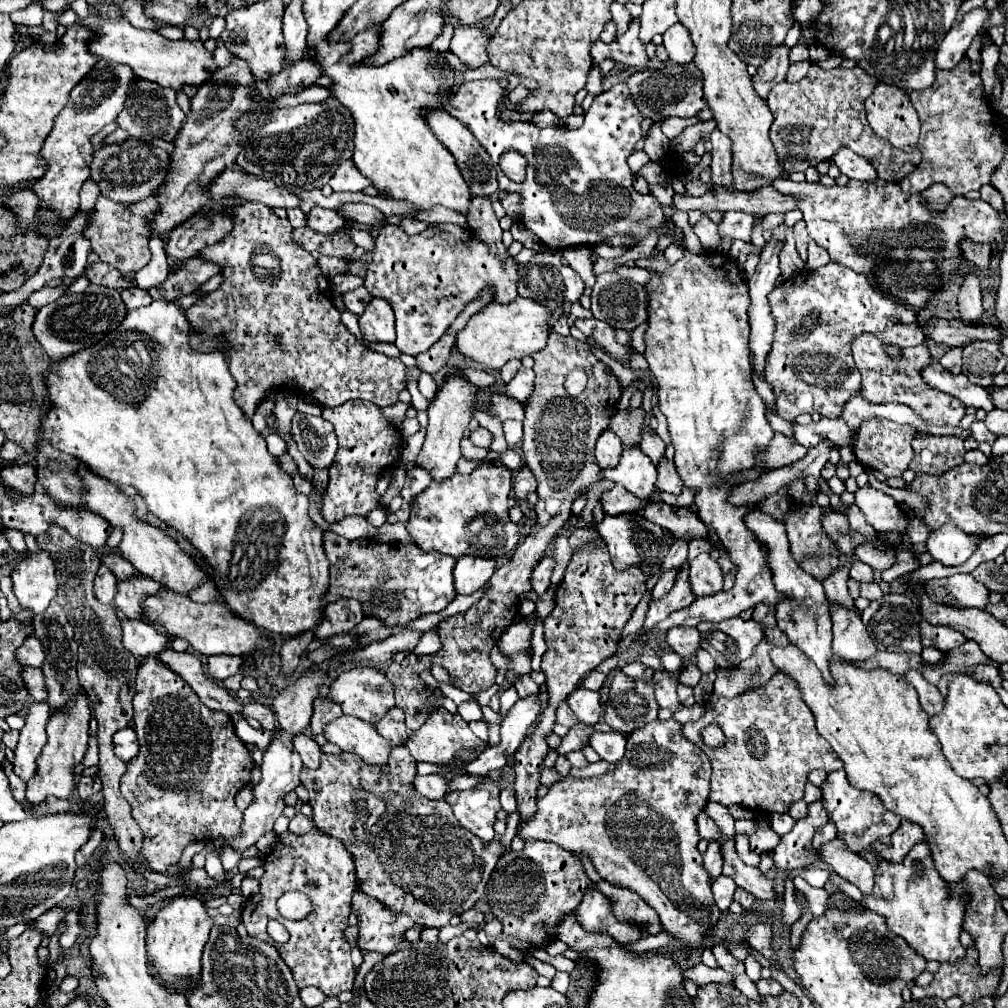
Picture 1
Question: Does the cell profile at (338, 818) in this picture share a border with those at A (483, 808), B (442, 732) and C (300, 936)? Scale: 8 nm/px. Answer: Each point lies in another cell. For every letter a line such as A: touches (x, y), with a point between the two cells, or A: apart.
A: touches (464, 826)
B: touches (410, 754)
C: touches (347, 850)

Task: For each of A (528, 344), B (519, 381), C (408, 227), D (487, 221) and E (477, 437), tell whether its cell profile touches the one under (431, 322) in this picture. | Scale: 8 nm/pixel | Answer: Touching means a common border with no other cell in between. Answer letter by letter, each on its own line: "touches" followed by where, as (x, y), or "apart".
A: touches (505, 303)
B: apart
C: touches (412, 234)
D: touches (486, 243)
E: apart

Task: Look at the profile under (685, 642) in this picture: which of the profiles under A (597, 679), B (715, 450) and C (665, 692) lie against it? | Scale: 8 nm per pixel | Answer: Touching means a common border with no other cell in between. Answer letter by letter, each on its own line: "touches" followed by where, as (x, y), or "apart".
A: apart
B: touches (677, 626)
C: apart

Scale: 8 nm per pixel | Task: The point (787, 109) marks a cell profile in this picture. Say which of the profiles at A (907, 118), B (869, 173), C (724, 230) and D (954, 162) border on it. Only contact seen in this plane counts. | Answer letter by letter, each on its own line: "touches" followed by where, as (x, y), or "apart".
A: touches (876, 133)
B: touches (857, 154)
C: apart
D: touches (915, 167)

